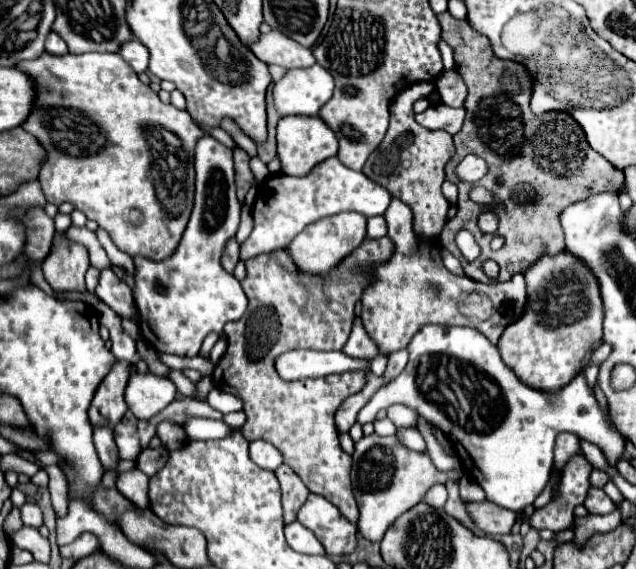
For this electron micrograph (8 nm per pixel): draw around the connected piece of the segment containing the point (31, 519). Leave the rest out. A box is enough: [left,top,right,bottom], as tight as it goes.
[20,503,42,529]

